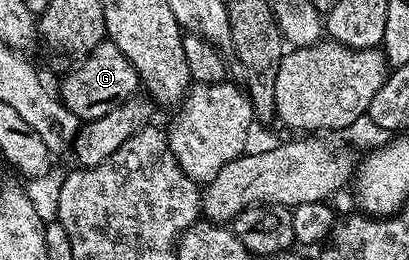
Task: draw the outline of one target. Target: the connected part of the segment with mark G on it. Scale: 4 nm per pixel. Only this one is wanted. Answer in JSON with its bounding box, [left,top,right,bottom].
[59,42,139,121]

